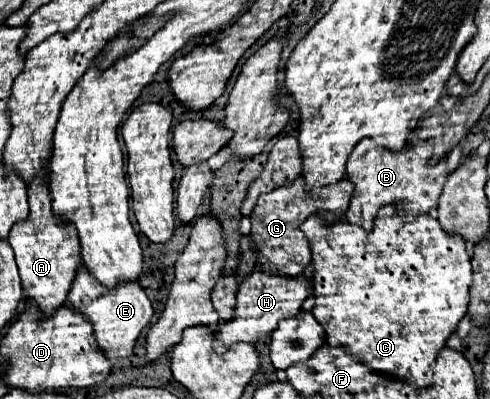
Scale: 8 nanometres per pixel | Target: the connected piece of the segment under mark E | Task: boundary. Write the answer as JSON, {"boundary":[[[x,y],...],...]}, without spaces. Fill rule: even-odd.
{"boundary":[[[77,266],[77,268],[79,268],[77,278],[73,280],[73,290],[69,290],[67,304],[89,316],[97,344],[101,346],[101,350],[105,350],[105,356],[111,362],[129,356],[133,352],[137,336],[153,316],[153,308],[147,294],[137,282],[125,282],[125,286],[117,286],[117,290],[105,290],[105,286],[99,286],[99,282],[93,282],[93,278],[85,274],[85,266]]]}

